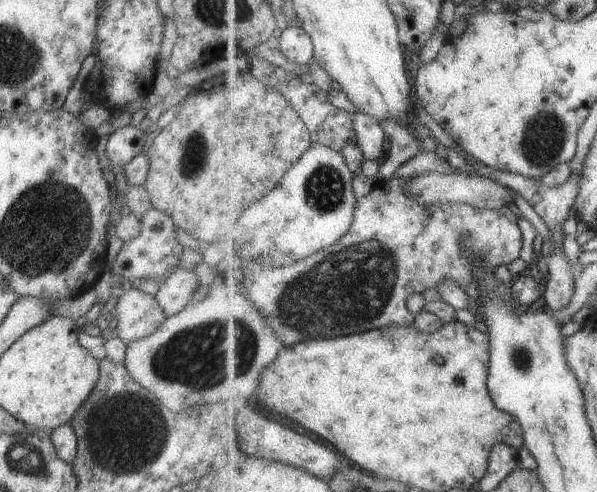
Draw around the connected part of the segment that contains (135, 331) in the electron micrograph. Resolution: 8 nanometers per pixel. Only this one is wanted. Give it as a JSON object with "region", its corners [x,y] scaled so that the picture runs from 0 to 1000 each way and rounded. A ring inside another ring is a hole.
{"region":[[[223,579],[198,604],[188,665],[208,697],[226,693],[256,677],[275,657],[278,640],[258,602],[238,596]]]}

